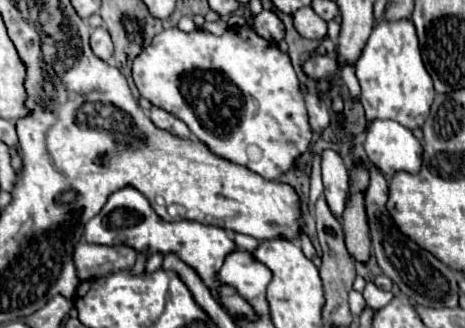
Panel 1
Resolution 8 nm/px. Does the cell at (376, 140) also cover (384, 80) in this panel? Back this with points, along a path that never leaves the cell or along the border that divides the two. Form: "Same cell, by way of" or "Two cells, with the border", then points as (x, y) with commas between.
Two cells, with the border (369, 123), (378, 119), (394, 120), (412, 130)

